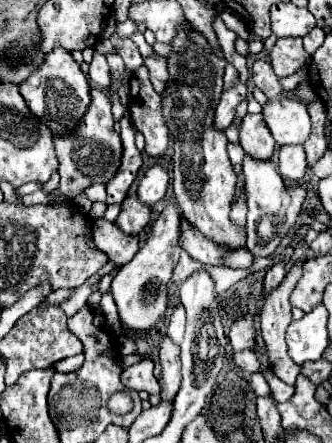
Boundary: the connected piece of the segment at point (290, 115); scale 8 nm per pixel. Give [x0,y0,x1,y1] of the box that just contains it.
[262,101,312,145]

